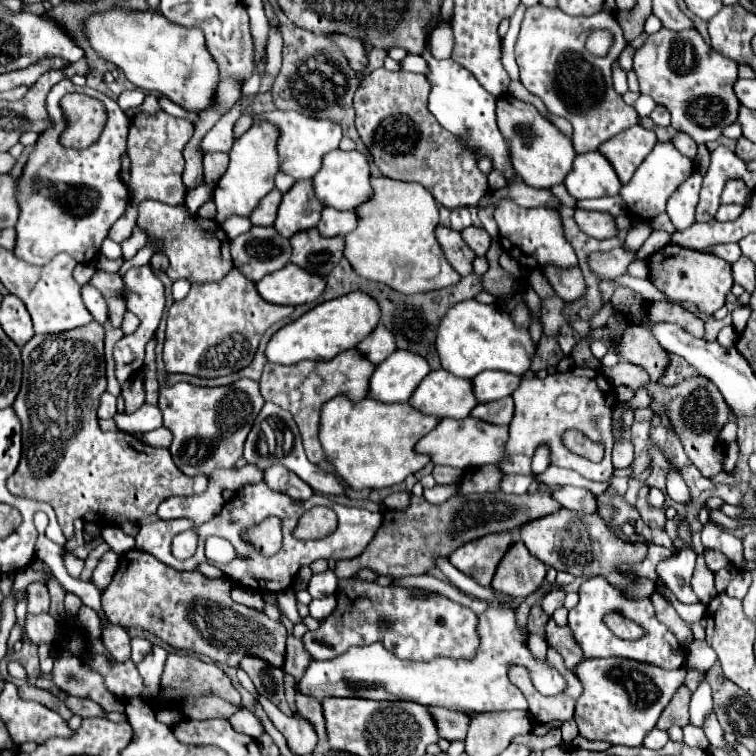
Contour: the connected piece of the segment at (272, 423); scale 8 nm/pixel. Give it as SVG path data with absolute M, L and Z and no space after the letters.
M265 403L261 413L257 415L255 419L255 425L245 441L245 451L243 451L243 457L249 465L255 465L259 469L269 469L271 465L283 465L287 467L289 471L293 471L297 477L301 477L307 485L311 485L317 493L325 493L325 495L343 495L345 489L343 489L343 483L331 473L331 471L323 471L319 469L317 465L313 465L307 457L305 457L305 451L303 451L303 443L301 443L301 437L299 437L299 431L297 431L297 425L291 417L291 413L287 413L285 409L277 407L275 403Z

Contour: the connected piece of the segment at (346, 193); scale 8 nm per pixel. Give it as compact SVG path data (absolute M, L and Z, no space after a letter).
M335 149L335 151L323 155L321 169L313 177L313 193L315 193L315 197L319 199L321 205L335 207L339 211L353 209L359 203L367 201L371 197L367 157L359 151L341 151L341 149Z

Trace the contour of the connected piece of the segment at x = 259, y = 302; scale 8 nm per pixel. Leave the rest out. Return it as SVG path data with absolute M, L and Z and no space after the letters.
M231 269L217 283L191 285L187 297L173 303L169 309L163 347L165 369L167 373L189 373L199 377L219 377L239 371L253 361L265 329L291 315L291 311L293 307L263 301L255 283L237 269Z

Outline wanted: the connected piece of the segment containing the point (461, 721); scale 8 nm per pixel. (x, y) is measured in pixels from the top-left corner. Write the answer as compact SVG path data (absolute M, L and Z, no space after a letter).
M435 707L435 709L431 709L431 713L435 713L437 719L439 719L439 731L441 731L443 739L463 741L463 737L467 735L469 721L471 721L469 715L449 711L449 709L443 709L443 707Z

